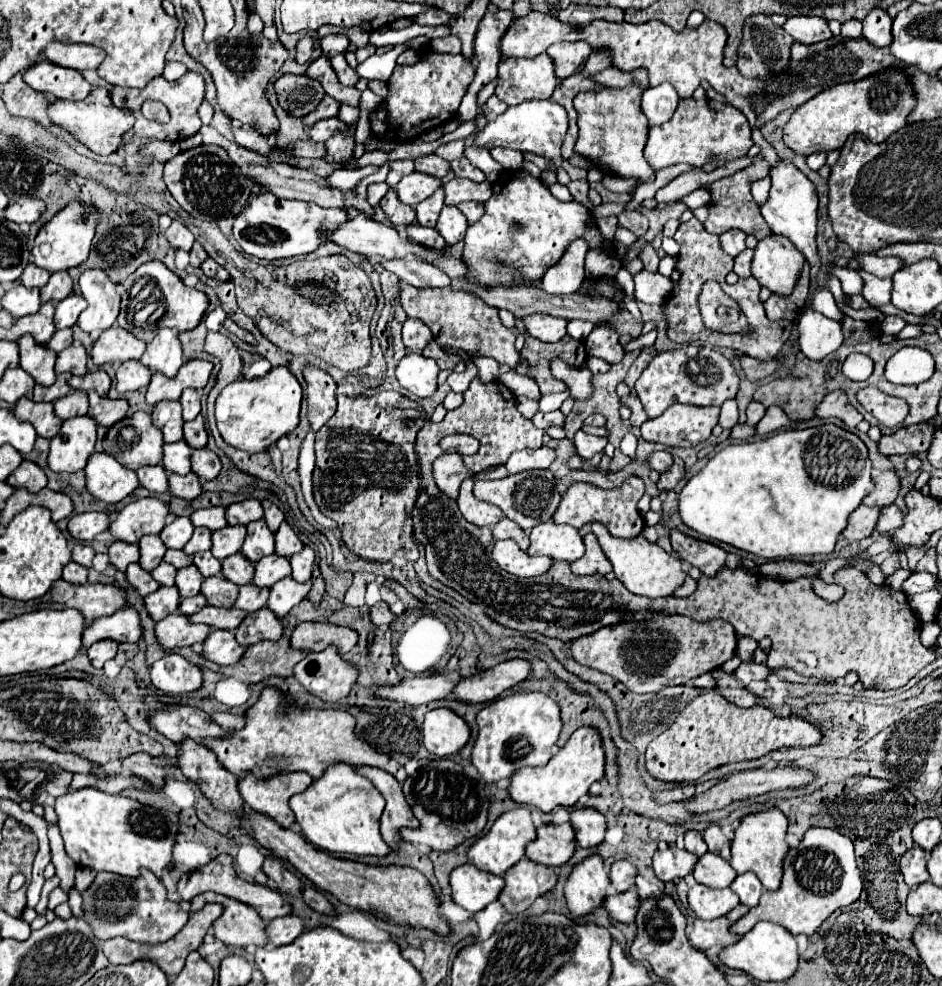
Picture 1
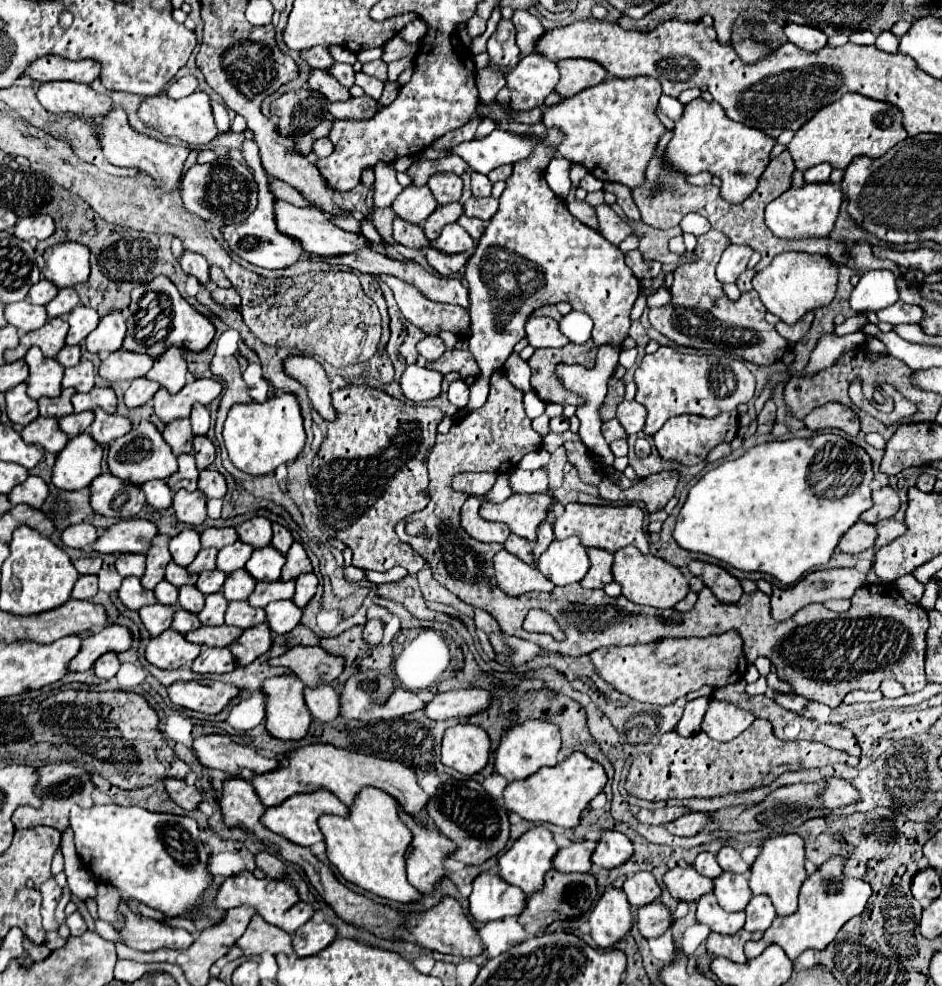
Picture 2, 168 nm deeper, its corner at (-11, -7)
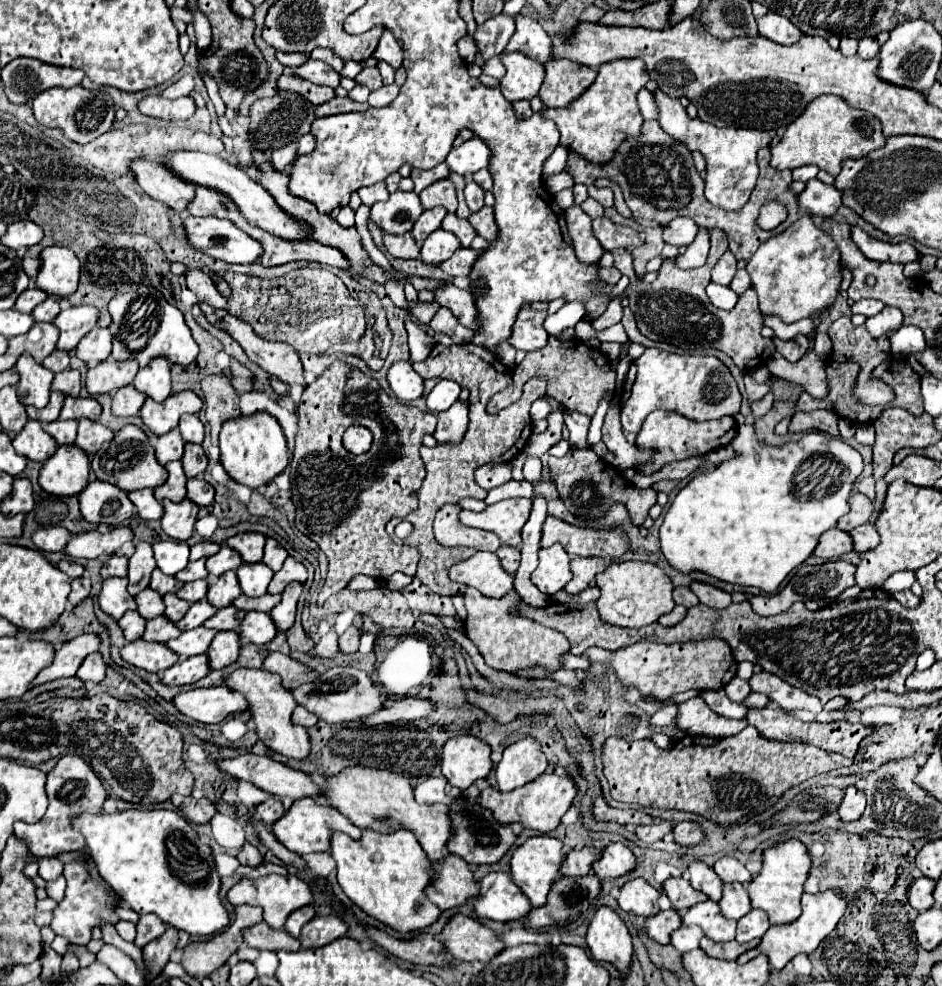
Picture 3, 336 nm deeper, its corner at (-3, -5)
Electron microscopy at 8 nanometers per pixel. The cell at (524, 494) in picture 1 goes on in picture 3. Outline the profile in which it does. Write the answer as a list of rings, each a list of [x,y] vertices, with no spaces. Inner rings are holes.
[[[507,498],[503,502],[495,502],[481,512],[463,510],[459,514],[465,526],[491,530],[495,532],[503,544],[521,546],[521,528],[529,520],[531,500],[527,498]]]

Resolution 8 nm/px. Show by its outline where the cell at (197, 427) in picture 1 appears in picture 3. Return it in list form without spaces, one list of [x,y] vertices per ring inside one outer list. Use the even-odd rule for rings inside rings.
[[[191,442],[185,444],[185,454],[183,454],[181,462],[183,462],[183,470],[189,478],[199,476],[207,468],[207,456],[205,456],[203,448],[199,444],[191,444]]]

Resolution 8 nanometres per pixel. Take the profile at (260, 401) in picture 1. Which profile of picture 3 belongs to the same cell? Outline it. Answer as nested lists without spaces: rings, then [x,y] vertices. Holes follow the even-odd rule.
[[[255,412],[251,416],[239,416],[223,422],[219,434],[219,448],[225,472],[249,488],[259,488],[267,484],[277,474],[281,474],[289,464],[289,452],[283,428],[269,412]]]

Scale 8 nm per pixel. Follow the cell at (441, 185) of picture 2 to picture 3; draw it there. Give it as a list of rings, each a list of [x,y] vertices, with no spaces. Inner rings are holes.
[[[449,178],[433,182],[431,186],[427,186],[421,194],[421,204],[423,208],[435,208],[435,206],[443,206],[449,212],[457,210],[457,196],[455,196],[455,186],[451,184]]]

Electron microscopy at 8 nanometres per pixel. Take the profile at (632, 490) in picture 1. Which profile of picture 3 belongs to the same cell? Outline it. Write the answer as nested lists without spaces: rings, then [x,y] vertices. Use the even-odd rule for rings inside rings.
[[[547,516],[541,546],[547,548],[555,542],[561,542],[573,556],[619,558],[629,552],[629,538],[621,528],[583,528],[557,516]]]

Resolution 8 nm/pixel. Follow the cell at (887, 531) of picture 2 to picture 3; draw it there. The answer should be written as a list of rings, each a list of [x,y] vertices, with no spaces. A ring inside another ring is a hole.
[[[863,524],[851,530],[853,538],[853,548],[857,552],[867,552],[879,544],[879,532],[875,530],[875,524]]]

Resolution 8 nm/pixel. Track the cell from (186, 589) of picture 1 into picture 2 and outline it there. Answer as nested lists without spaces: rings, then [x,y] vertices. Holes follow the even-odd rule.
[[[183,586],[179,588],[179,606],[187,612],[197,614],[205,604],[205,596],[195,586]]]

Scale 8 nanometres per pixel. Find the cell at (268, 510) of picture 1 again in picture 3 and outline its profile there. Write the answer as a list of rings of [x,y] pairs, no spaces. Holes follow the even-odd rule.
[[[267,538],[267,544],[265,544],[265,556],[263,556],[263,562],[271,568],[271,570],[281,570],[285,558],[287,558],[287,550],[275,540],[275,538]]]

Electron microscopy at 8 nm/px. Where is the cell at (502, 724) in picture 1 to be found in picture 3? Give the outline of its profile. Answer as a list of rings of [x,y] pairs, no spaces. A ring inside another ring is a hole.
[[[525,736],[523,740],[503,750],[503,758],[495,768],[497,788],[501,792],[509,792],[535,780],[545,770],[547,770],[547,758],[541,752],[539,742],[535,742],[535,738],[531,736]]]

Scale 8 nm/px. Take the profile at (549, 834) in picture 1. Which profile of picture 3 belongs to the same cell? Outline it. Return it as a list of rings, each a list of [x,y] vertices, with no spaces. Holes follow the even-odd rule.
[[[585,846],[581,850],[573,848],[567,852],[567,858],[563,860],[561,874],[563,876],[585,876],[591,870],[593,860],[597,860],[599,856],[601,856],[601,850],[593,846]]]

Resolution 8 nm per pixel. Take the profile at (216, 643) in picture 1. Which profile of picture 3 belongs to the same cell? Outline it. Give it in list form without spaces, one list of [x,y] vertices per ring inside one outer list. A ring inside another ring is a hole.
[[[197,654],[191,658],[185,658],[171,666],[167,672],[161,674],[161,680],[169,686],[179,686],[179,684],[195,684],[197,680],[205,678],[209,674],[209,658],[207,654]]]

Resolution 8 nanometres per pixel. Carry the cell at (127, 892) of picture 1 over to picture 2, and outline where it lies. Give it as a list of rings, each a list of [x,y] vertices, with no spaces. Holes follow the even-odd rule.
[[[121,902],[119,910],[127,916],[125,928],[119,930],[119,932],[123,936],[123,942],[129,948],[135,948],[135,950],[141,950],[141,952],[153,952],[153,950],[159,950],[159,948],[185,950],[193,942],[193,938],[187,930],[171,928],[171,926],[165,926],[157,920],[135,916],[125,906],[125,902]]]

